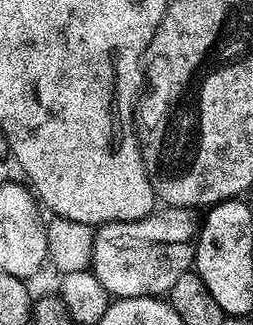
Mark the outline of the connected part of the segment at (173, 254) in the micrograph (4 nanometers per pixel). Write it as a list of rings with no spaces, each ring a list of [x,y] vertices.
[[[108,223],[101,224],[94,231],[94,248],[91,253],[90,267],[94,276],[104,285],[104,289],[112,297],[131,299],[132,297],[165,296],[176,285],[180,273],[191,270],[194,262],[194,249],[200,229],[192,229],[192,233],[178,241],[160,241],[160,239],[140,239],[122,235],[118,229],[118,241],[108,237]]]

